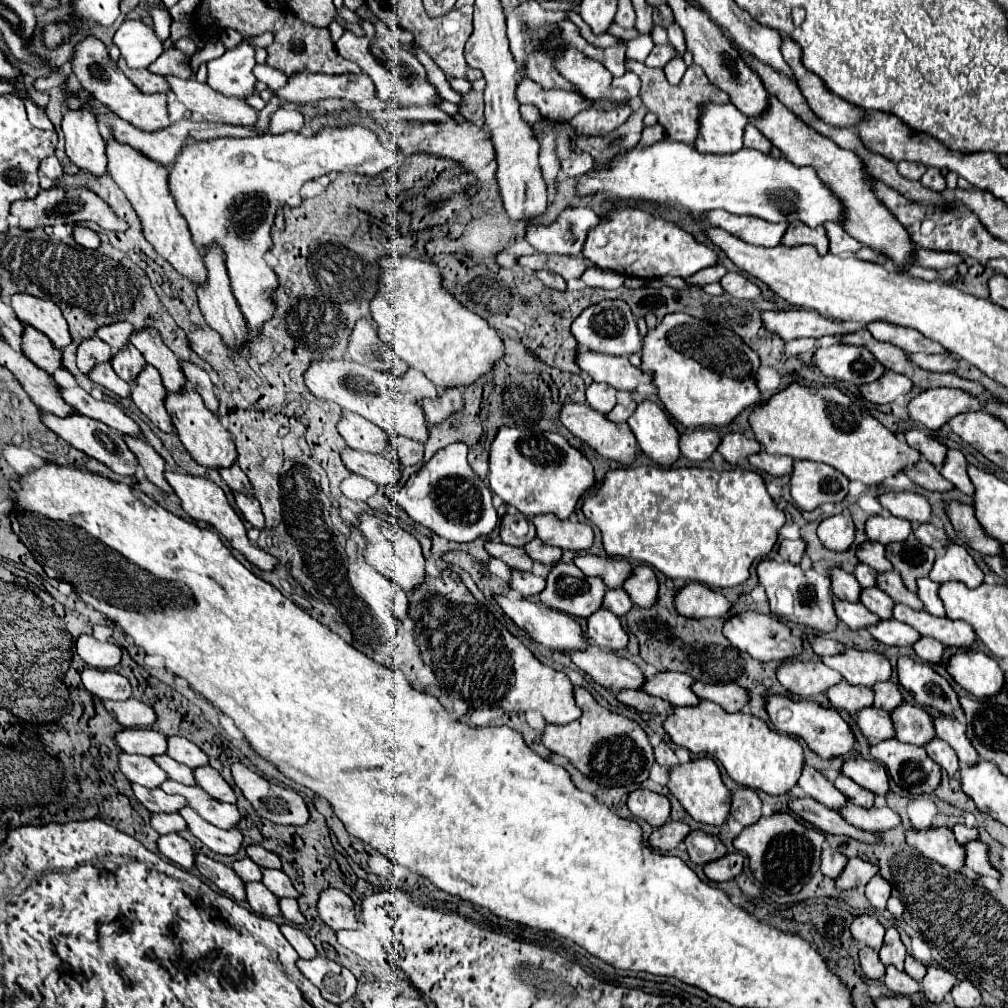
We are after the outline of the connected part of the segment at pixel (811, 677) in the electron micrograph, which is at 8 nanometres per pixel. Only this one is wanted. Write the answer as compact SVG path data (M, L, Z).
M788 660L778 668L778 682L792 696L810 698L816 694L824 694L830 686L842 682L842 676L822 662Z

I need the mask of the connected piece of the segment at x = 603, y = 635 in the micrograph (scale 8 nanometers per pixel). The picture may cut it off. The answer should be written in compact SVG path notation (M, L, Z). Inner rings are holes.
M598 610L588 618L588 636L600 646L602 650L616 652L624 650L628 646L628 634L624 632L620 618L616 614L610 614L610 610Z

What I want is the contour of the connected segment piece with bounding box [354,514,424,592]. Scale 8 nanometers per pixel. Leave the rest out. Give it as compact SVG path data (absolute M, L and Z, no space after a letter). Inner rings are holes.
M360 514L354 528L366 540L366 548L364 548L366 562L370 566L374 566L380 574L384 574L386 578L396 582L404 592L410 592L418 582L424 580L424 556L422 556L418 540L412 534L408 534L406 530L402 530L396 524L384 522L370 514Z

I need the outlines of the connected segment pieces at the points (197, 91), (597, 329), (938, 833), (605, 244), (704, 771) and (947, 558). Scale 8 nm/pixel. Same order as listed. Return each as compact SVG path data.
M166 76L170 90L176 98L192 112L200 114L200 118L210 122L224 122L224 124L254 124L258 120L254 108L250 108L240 98L226 98L210 90L208 84L200 84L194 78L182 80L176 76Z
M604 300L598 306L586 308L572 324L572 334L584 350L594 350L610 356L632 356L642 350L642 338L638 334L636 320L624 300Z
M930 828L930 830L908 830L906 842L916 848L922 856L938 862L950 872L960 872L966 864L966 850L958 846L952 830L948 828Z
M638 208L616 210L610 214L610 218L602 218L602 222L594 226L594 230L590 230L582 254L598 268L610 268L618 274L644 280L664 276L690 278L698 270L718 264L716 252L710 250L706 244L696 242L692 234L680 230L672 222L652 218L648 212L642 212Z
M710 756L690 760L686 764L678 764L668 770L668 790L678 798L682 808L696 820L712 826L720 826L730 812L730 792L722 784L720 770Z
M950 544L944 548L944 554L936 556L930 580L938 584L958 580L964 582L968 588L976 588L978 584L984 582L984 572L978 568L978 564L964 546Z

